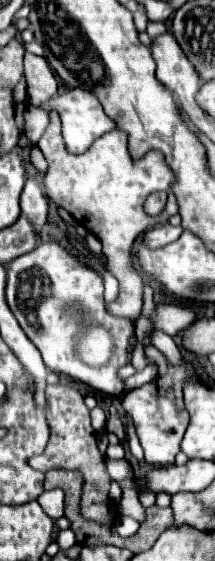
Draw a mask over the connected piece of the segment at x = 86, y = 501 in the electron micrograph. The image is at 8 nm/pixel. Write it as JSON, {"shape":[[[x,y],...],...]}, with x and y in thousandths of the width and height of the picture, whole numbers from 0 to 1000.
{"shape":[[[293,677],[274,684],[219,688],[209,706],[219,706],[219,749],[228,749],[228,763],[237,763],[237,781],[228,781],[209,806],[172,820],[144,820],[135,827],[191,841],[237,838],[237,834],[367,838],[395,848],[386,884],[377,884],[377,916],[414,927],[451,927],[479,934],[535,930],[535,923],[544,923],[535,906],[498,884],[516,852],[498,848],[488,824],[442,795],[442,766],[423,759],[414,727],[386,717],[377,695],[358,692],[358,684]]]}

